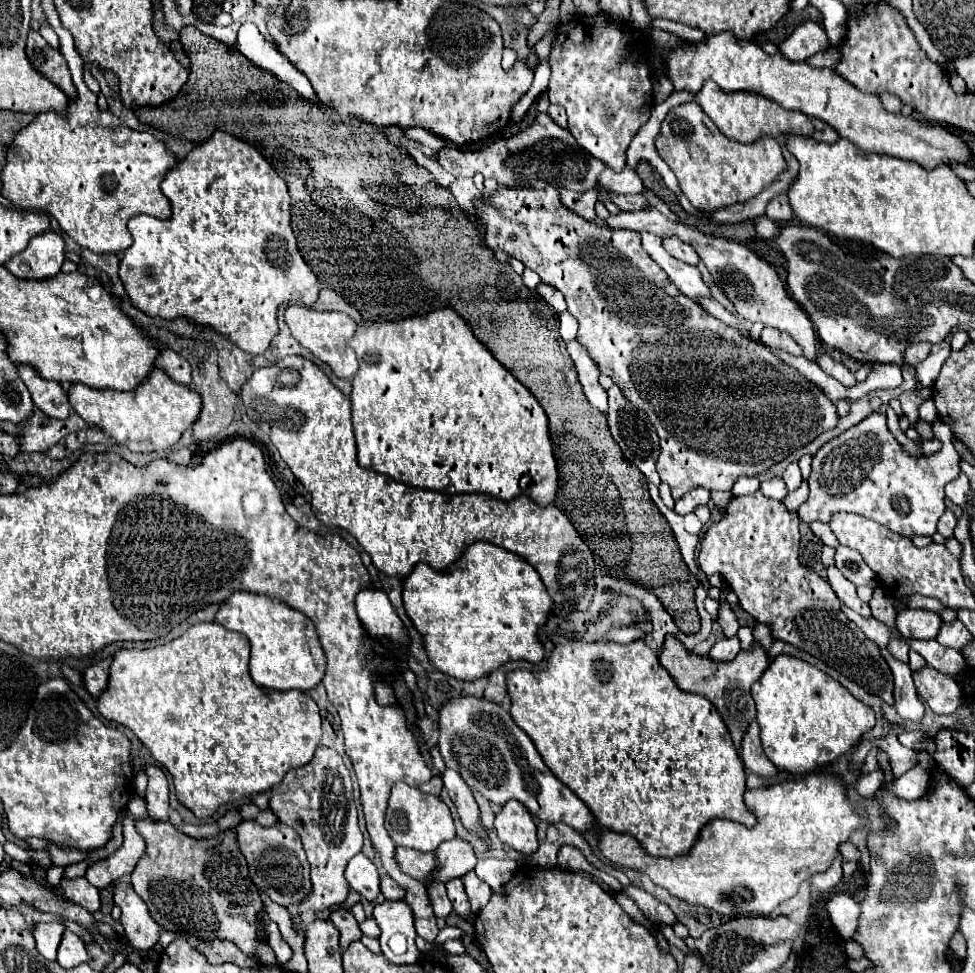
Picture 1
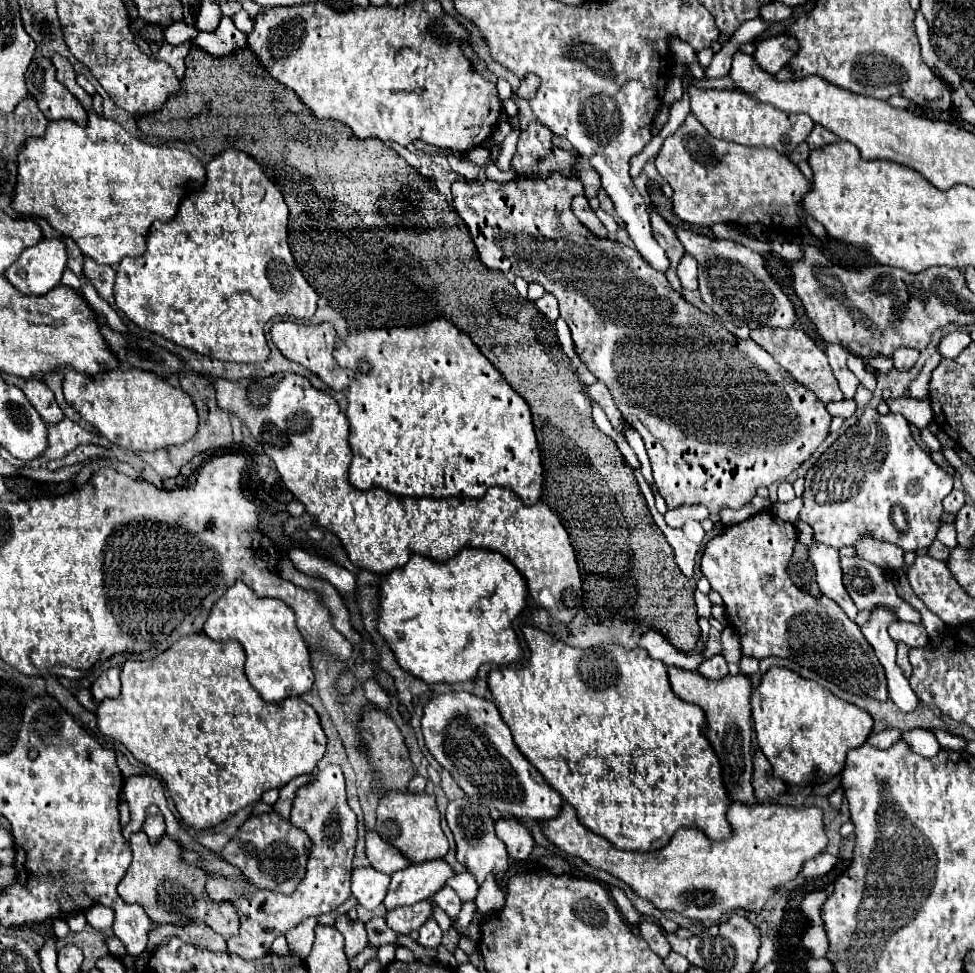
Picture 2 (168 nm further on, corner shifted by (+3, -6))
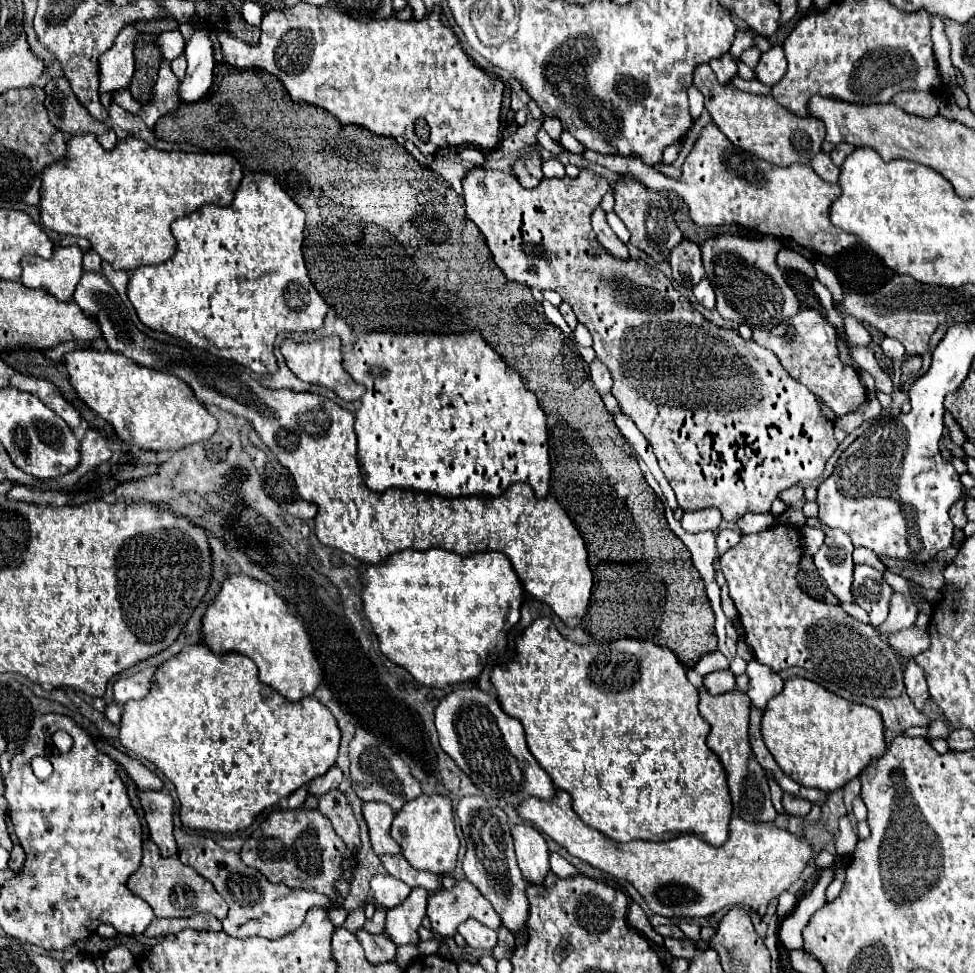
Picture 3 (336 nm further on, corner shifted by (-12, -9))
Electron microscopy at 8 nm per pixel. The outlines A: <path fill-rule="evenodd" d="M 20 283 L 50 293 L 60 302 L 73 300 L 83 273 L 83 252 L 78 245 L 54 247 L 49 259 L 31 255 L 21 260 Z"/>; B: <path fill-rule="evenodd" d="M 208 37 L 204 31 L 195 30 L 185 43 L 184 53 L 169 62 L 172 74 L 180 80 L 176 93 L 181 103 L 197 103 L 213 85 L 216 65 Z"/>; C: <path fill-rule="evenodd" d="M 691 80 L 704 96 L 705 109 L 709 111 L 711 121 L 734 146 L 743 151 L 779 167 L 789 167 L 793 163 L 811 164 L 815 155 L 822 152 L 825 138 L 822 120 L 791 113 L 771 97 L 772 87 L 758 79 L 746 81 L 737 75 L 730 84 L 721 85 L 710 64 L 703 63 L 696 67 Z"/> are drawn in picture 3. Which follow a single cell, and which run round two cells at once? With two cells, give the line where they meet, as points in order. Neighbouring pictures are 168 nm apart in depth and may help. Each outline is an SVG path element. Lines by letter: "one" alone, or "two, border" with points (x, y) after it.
A: one
B: two, border (183, 54), (186, 69), (183, 78), (180, 80)
C: two, border (730, 84), (745, 92), (770, 96)

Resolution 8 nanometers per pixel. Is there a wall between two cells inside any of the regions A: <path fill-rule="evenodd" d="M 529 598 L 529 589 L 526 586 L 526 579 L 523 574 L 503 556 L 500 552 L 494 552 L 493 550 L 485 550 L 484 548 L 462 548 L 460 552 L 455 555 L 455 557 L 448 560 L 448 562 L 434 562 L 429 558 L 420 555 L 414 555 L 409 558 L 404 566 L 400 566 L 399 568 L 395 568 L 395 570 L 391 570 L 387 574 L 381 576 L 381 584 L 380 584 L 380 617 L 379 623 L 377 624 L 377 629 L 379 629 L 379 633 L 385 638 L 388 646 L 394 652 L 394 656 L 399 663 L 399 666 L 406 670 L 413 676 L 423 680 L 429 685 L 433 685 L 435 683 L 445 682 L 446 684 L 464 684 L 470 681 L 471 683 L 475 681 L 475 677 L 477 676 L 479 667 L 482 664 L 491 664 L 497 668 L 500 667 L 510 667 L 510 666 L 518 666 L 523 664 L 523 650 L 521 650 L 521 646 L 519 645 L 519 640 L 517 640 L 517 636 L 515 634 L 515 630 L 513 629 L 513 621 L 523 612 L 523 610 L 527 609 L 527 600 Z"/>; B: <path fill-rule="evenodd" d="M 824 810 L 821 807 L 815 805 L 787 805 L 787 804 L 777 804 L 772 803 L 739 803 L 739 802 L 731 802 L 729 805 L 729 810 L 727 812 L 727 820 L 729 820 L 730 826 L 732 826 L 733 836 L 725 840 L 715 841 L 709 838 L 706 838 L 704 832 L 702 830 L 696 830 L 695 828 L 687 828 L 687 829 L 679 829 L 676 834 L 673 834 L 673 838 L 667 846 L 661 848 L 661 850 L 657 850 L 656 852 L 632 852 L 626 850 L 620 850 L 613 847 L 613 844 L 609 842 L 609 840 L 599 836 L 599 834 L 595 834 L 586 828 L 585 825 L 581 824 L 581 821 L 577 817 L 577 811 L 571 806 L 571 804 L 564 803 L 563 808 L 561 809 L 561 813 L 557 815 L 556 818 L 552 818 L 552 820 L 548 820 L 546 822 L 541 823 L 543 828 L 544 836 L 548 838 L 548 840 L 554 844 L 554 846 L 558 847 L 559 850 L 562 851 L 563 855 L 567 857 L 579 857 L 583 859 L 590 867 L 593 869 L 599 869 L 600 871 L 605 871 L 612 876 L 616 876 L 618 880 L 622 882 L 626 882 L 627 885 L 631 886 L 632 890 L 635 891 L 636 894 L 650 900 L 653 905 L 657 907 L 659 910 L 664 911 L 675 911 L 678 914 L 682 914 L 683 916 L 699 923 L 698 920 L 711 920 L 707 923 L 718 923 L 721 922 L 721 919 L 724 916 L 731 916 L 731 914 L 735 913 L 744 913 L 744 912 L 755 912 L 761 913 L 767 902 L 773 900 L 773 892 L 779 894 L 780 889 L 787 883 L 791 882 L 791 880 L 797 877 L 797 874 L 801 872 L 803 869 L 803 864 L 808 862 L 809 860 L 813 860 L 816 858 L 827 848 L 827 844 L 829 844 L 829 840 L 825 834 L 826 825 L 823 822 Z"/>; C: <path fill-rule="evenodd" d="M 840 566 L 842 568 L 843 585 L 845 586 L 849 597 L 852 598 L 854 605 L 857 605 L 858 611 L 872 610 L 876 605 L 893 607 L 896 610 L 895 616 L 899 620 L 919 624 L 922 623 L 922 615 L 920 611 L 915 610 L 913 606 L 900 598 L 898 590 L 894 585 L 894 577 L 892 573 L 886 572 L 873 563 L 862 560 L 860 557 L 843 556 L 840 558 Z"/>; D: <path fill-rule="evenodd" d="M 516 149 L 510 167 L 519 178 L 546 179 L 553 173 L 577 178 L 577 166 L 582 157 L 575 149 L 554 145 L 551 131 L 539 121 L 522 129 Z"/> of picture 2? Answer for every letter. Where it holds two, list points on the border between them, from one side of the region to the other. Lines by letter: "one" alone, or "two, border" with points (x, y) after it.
A: one
B: one
C: one
D: one

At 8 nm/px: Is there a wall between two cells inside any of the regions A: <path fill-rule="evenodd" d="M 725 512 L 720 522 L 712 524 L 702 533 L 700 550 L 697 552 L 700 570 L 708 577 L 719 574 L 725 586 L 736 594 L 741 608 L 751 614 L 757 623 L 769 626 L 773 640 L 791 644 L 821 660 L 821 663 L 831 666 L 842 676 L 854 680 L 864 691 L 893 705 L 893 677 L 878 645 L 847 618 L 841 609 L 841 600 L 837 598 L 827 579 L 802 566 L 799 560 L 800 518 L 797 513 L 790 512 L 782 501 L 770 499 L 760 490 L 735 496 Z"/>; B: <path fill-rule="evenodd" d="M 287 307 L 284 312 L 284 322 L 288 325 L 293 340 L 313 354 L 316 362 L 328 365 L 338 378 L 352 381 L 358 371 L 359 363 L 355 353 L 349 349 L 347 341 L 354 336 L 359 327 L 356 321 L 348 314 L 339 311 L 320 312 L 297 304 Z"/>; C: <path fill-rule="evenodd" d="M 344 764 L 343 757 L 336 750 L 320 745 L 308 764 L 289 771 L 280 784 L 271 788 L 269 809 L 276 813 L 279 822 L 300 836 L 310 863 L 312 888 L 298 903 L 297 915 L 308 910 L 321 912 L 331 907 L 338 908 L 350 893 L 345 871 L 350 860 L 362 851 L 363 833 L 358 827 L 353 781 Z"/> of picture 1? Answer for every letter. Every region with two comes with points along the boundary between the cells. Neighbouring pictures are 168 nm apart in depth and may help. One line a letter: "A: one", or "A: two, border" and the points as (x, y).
A: one
B: one
C: one

